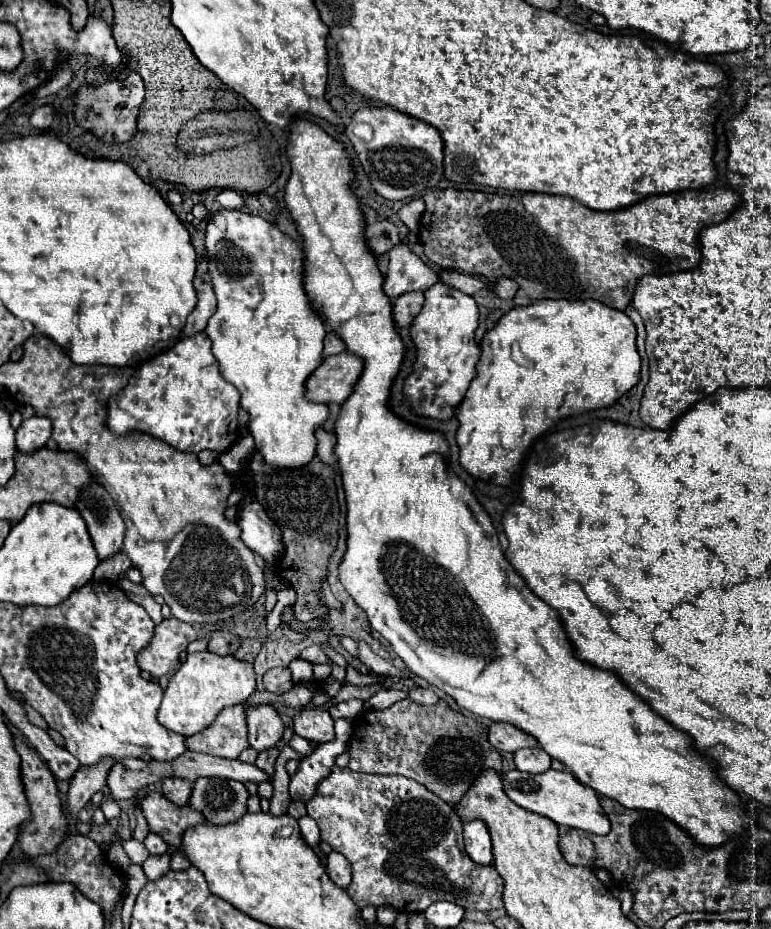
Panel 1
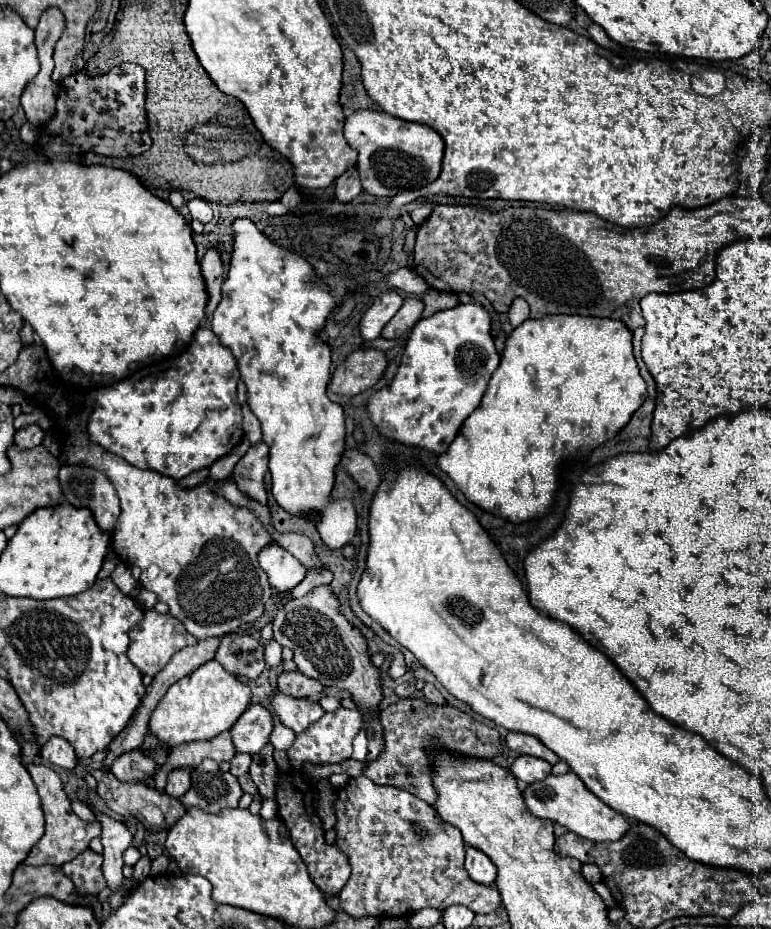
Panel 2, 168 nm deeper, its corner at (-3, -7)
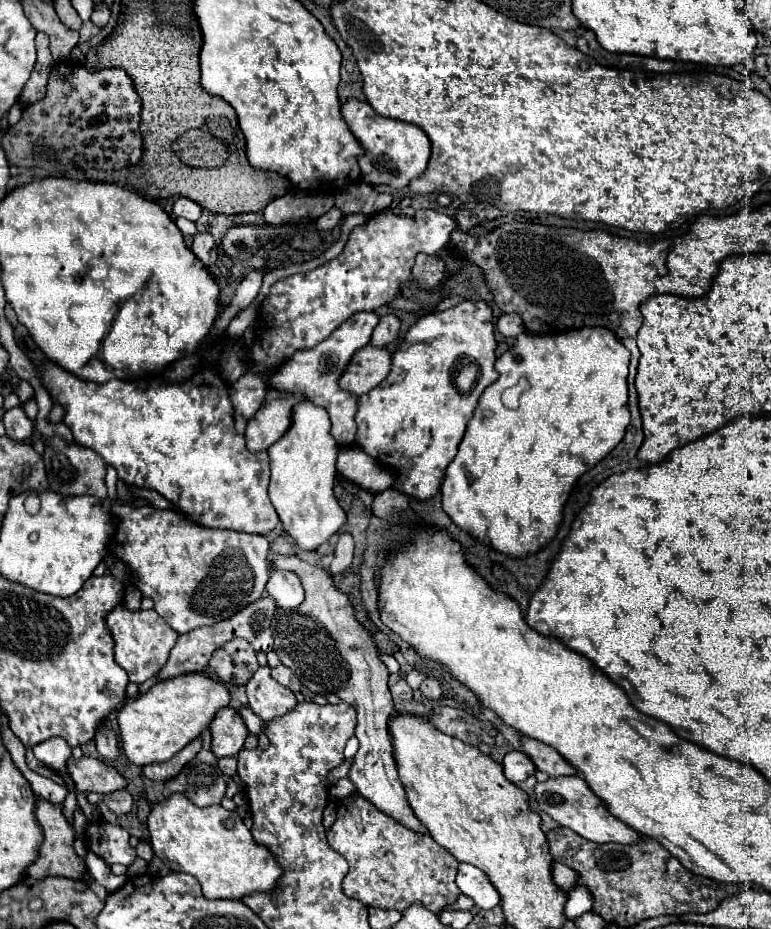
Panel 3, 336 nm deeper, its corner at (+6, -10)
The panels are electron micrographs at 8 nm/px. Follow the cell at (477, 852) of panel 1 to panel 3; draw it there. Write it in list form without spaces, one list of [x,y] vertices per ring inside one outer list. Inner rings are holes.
[[[467,863],[459,865],[457,887],[461,893],[469,895],[475,901],[475,905],[481,909],[493,909],[501,901],[497,889],[489,881],[489,877],[475,865],[467,865]]]

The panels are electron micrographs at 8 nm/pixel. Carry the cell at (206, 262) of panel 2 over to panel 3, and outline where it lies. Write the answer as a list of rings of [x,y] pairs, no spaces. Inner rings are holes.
[[[209,231],[205,233],[195,233],[193,235],[193,245],[191,245],[191,251],[197,255],[199,261],[203,261],[205,267],[213,267],[213,263],[217,261],[217,245],[215,245],[215,239]]]

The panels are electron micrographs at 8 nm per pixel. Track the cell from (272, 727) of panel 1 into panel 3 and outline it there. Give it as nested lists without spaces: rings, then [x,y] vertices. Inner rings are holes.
[[[223,707],[223,711],[215,715],[209,731],[211,731],[211,751],[215,757],[237,755],[247,737],[247,727],[241,715],[231,707]]]

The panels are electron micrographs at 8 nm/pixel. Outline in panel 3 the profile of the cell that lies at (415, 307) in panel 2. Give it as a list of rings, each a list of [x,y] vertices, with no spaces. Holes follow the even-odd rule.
[[[385,315],[379,319],[379,325],[375,327],[373,335],[371,335],[371,345],[375,347],[385,347],[389,343],[393,343],[397,339],[401,321],[395,315]]]

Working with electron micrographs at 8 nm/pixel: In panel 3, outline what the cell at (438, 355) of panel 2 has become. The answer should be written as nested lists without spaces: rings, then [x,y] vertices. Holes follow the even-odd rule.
[[[465,301],[445,311],[423,315],[405,335],[403,345],[393,353],[391,373],[375,389],[359,397],[357,411],[357,439],[355,443],[371,455],[381,467],[389,467],[395,473],[395,491],[413,497],[417,501],[429,501],[443,485],[445,469],[457,455],[457,447],[463,439],[465,425],[473,415],[473,409],[483,393],[497,379],[495,365],[495,327],[491,307],[485,301]]]

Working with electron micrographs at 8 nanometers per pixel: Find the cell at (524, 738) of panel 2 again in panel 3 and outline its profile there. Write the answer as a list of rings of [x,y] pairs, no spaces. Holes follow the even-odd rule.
[[[523,737],[523,749],[535,763],[535,767],[549,777],[561,777],[561,775],[575,775],[577,769],[567,763],[551,745],[545,745],[541,741],[535,741],[531,737]]]

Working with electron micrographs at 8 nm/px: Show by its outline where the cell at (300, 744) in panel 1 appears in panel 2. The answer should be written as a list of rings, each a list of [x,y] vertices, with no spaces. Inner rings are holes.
[[[276,720],[274,732],[272,732],[272,736],[270,736],[272,746],[274,746],[276,750],[288,750],[290,744],[294,744],[294,740],[296,740],[296,734],[294,734],[290,728],[286,728],[282,722]]]

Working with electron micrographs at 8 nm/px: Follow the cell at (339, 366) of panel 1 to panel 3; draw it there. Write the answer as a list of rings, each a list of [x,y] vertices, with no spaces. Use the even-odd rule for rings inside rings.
[[[361,347],[347,365],[347,371],[339,379],[339,385],[353,395],[363,395],[377,387],[391,369],[391,353],[387,347]]]

